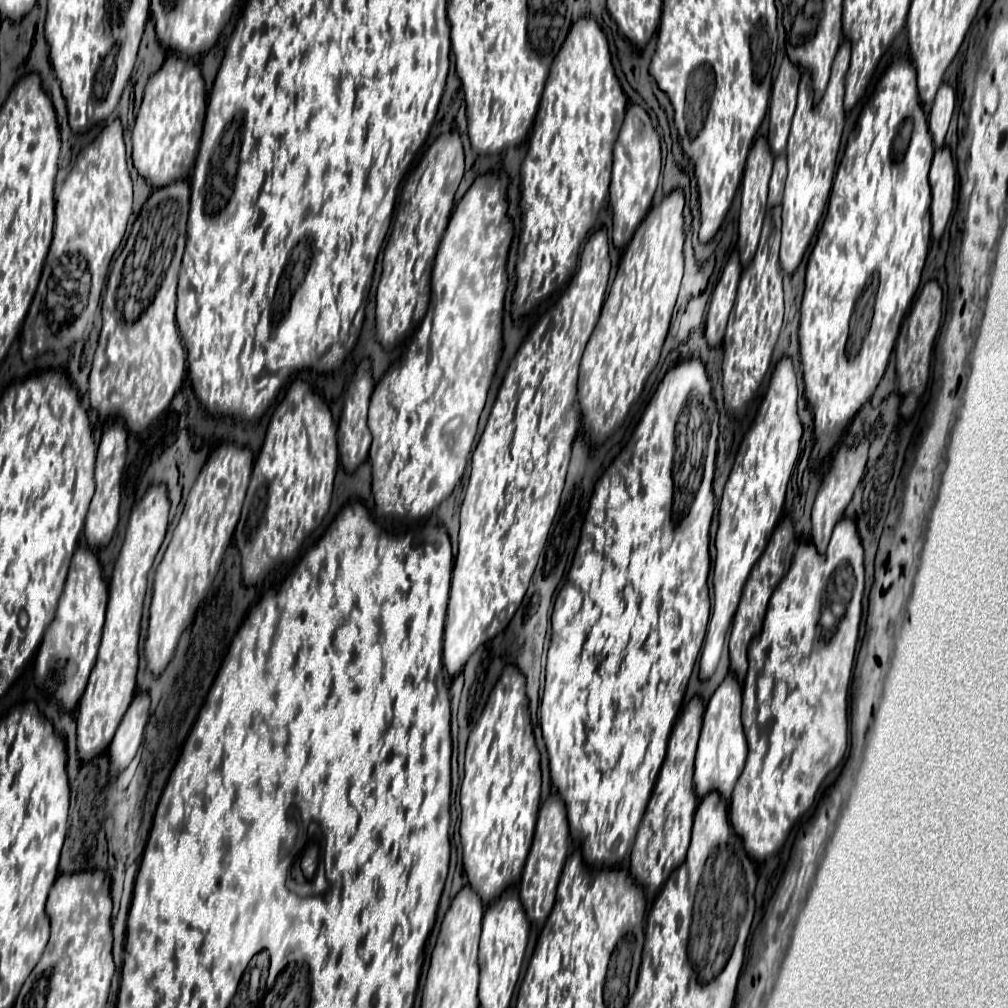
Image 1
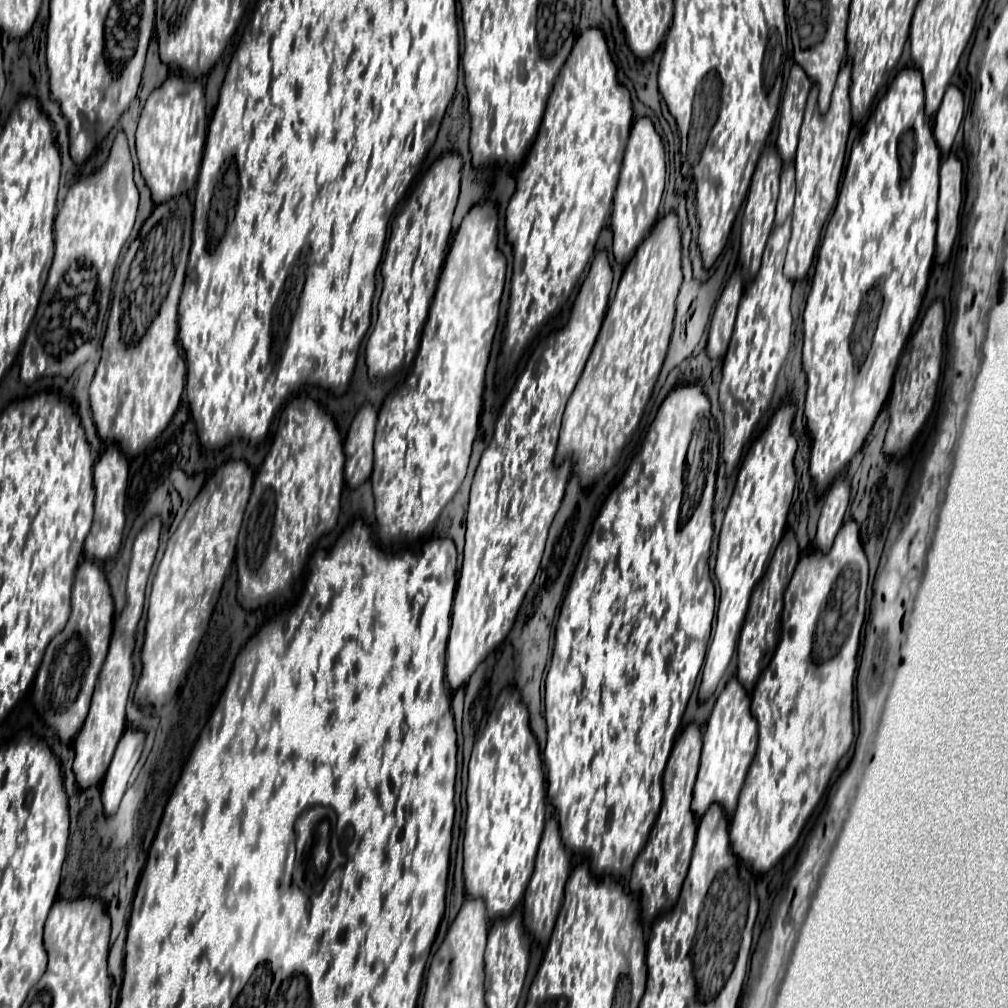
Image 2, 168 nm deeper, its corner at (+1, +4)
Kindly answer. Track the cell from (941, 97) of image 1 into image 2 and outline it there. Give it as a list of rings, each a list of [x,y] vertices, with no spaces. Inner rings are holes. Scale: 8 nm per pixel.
[[[950,85],[946,89],[944,101],[938,109],[936,123],[934,123],[934,139],[936,139],[942,155],[950,153],[962,119],[964,119],[964,95],[960,93],[958,87]]]

